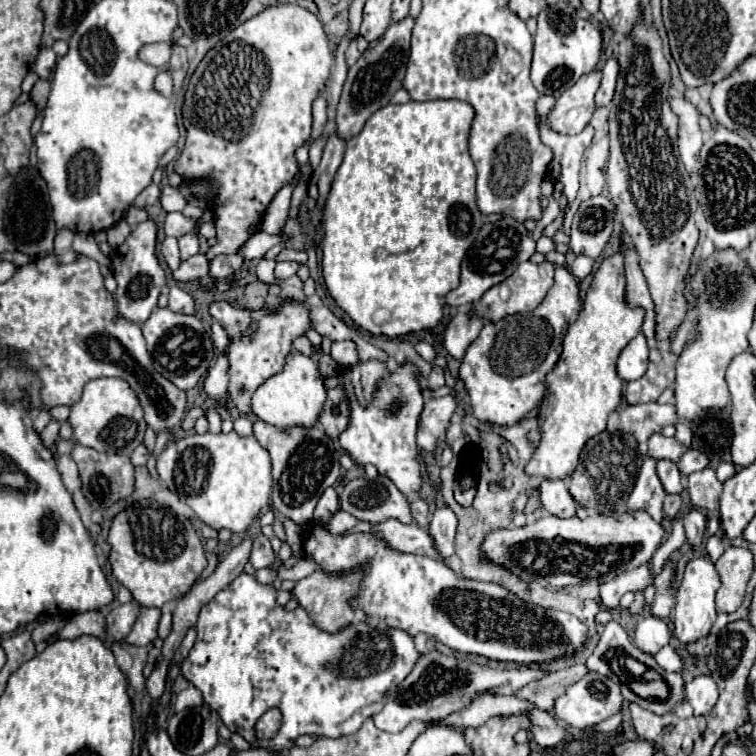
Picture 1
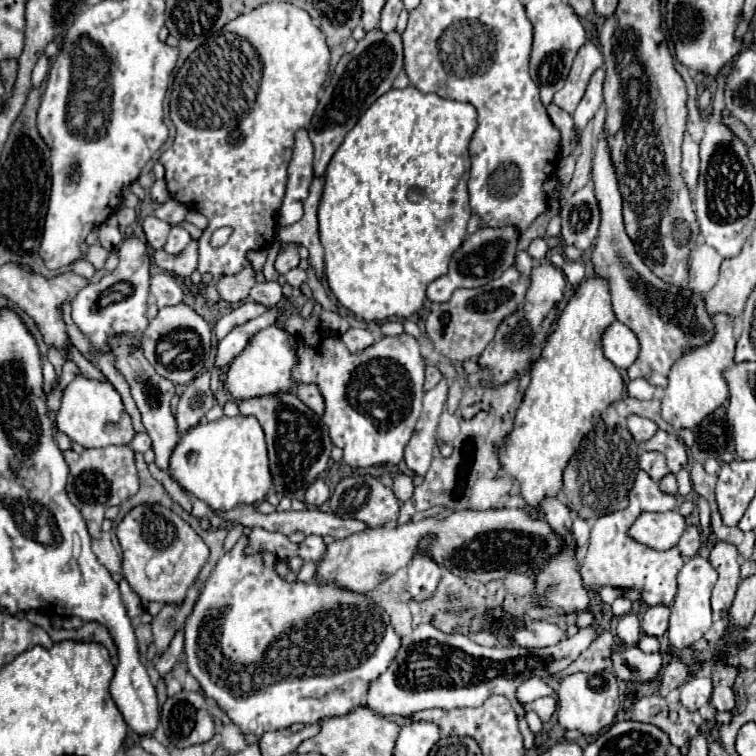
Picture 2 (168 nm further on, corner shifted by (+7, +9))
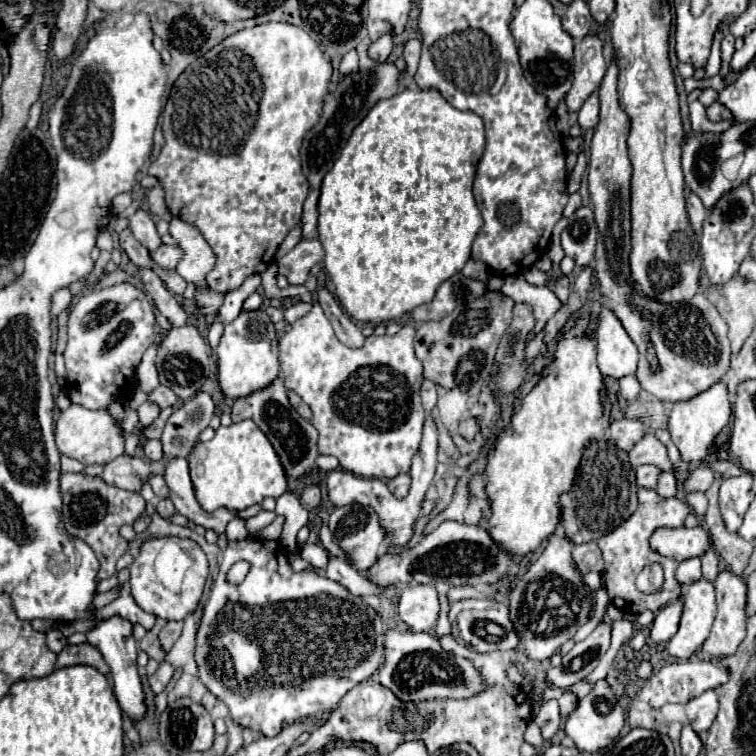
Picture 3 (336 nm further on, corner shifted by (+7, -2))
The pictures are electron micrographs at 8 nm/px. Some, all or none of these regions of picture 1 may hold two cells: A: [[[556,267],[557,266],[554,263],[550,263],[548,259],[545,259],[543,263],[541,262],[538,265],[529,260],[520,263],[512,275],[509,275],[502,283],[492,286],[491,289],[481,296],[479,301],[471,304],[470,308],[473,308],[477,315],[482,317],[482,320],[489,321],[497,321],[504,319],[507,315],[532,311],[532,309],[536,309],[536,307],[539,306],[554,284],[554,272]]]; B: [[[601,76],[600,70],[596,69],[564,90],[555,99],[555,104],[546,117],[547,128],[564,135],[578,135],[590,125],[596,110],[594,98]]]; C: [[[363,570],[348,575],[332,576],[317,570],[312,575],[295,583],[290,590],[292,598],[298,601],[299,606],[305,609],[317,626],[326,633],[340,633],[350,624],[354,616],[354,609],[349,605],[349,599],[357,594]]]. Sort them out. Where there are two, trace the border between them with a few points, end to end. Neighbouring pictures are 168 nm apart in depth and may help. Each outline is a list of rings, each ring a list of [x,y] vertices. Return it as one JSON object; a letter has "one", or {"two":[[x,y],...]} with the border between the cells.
{"A":"one","B":"one","C":"one"}

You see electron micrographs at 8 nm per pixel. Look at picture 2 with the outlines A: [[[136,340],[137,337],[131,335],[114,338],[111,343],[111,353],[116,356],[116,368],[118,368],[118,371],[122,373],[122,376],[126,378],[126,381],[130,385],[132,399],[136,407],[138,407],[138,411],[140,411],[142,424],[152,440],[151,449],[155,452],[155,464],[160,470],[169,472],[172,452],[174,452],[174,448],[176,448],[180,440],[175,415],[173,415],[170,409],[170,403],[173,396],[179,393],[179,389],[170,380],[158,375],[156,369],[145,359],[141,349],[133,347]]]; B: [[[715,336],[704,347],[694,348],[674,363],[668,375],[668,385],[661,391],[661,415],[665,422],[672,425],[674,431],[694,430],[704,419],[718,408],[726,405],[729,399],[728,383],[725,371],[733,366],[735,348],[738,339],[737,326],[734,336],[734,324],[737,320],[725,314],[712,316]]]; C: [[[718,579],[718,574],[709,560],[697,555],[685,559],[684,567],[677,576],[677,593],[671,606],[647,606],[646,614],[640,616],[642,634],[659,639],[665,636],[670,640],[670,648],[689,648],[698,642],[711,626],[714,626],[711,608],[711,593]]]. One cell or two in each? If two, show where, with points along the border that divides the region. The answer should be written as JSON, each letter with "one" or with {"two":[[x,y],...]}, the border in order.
{"A":"one","B":"one","C":{"two":[[670,606],[670,617],[665,636]]}}

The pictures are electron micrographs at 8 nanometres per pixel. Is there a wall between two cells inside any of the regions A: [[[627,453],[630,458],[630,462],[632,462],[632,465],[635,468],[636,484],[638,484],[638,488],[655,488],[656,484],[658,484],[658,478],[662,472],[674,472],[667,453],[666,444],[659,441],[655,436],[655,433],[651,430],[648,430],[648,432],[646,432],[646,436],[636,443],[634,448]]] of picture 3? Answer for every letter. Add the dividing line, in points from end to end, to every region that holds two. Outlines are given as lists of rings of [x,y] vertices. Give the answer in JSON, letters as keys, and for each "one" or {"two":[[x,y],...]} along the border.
{"A":{"two":[[634,467],[639,464],[650,463],[663,471]]}}

